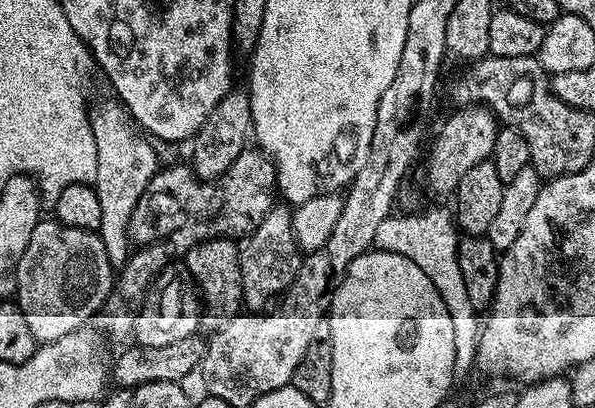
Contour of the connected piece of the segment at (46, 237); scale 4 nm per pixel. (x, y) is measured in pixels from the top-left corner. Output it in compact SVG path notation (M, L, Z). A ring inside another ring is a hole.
M48 217L40 221L37 229L33 229L33 237L29 237L25 253L21 253L21 261L17 265L17 281L19 308L21 313L25 313L25 321L29 321L29 330L33 332L36 344L42 345L65 337L65 333L80 331L92 322L91 318L102 309L103 302L113 295L113 265L105 253L105 245L99 234L85 229L73 229Z

